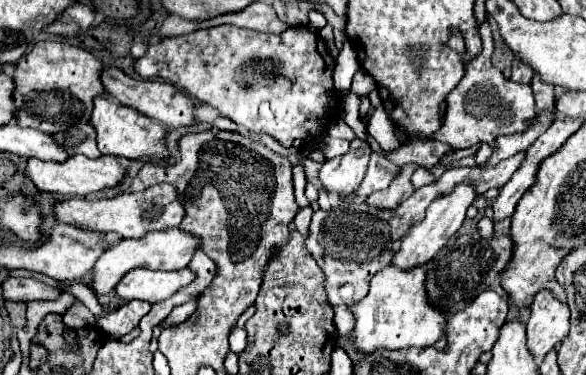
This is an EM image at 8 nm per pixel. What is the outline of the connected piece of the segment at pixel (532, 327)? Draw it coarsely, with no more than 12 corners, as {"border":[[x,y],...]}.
{"border":[[540,291],[526,345],[542,359],[568,335],[566,303]]}

